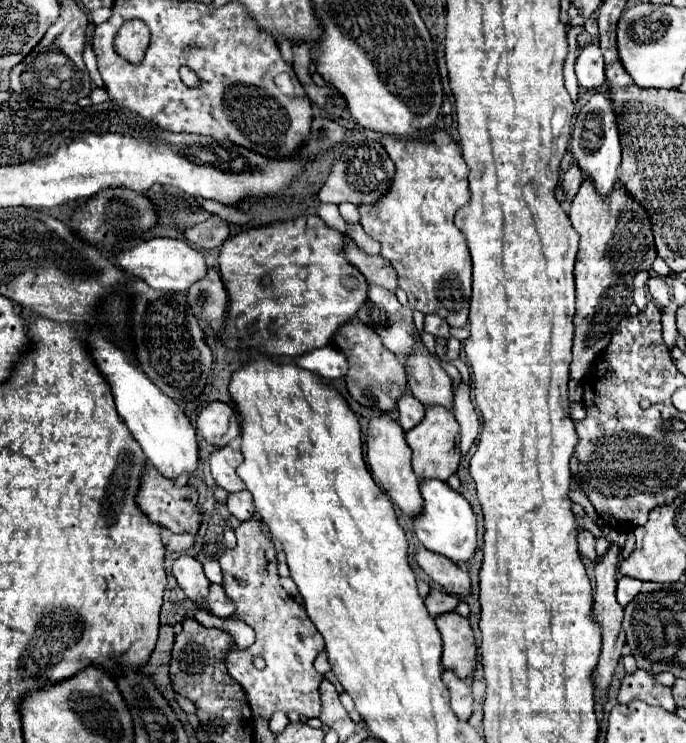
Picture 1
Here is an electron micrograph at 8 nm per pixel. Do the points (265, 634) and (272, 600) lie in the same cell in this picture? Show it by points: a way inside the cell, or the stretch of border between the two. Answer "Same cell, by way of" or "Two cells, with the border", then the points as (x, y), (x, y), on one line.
Same cell, by way of (276, 618)

